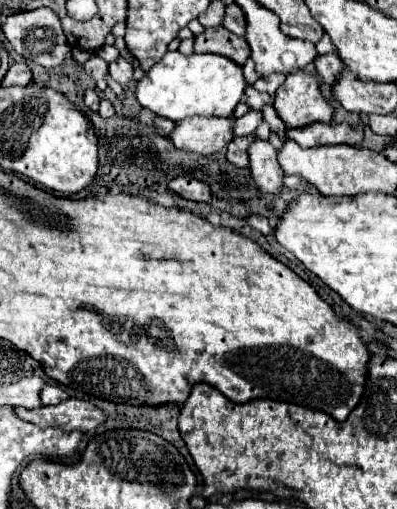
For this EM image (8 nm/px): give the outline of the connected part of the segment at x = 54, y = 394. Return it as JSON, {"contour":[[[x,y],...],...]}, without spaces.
{"contour":[[[47,383],[41,389],[41,405],[57,405],[61,401],[65,401],[69,395],[55,383]]]}

